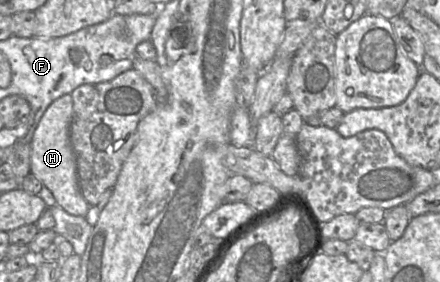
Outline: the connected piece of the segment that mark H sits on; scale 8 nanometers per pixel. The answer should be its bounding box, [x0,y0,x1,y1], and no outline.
[31,94,90,216]

